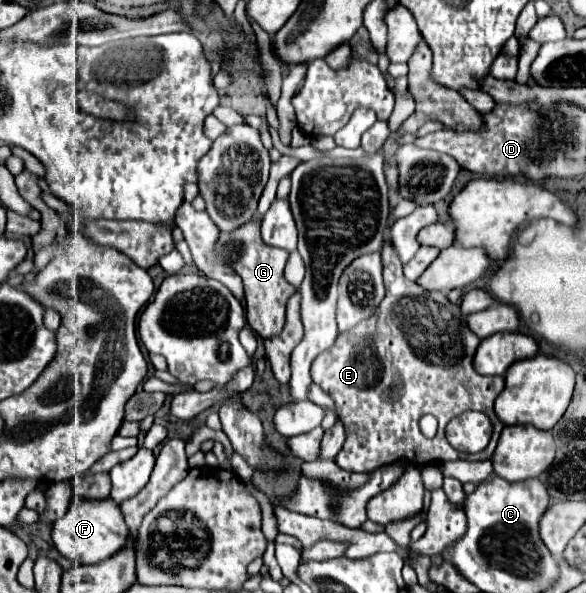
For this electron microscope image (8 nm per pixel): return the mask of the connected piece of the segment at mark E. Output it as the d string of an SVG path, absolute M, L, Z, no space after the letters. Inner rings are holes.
M388 241L382 249L382 263L384 263L386 297L382 299L374 317L362 321L360 325L356 325L346 333L340 333L334 347L318 355L310 369L312 381L320 385L334 399L342 423L346 421L346 441L336 457L336 463L346 471L368 473L398 461L406 465L426 467L426 465L440 465L444 461L462 459L462 453L452 449L450 443L446 441L444 427L452 417L456 417L456 413L464 413L468 409L486 411L488 417L494 419L494 435L484 451L480 451L478 455L464 455L464 457L472 461L490 459L496 449L500 431L504 427L504 423L494 413L494 399L504 389L504 377L484 377L474 371L472 359L480 345L480 339L466 325L466 315L460 311L458 305L450 303L442 291L428 291L422 289L418 283L408 281ZM428 413L438 419L438 433L434 439L426 439L418 427L418 419Z

